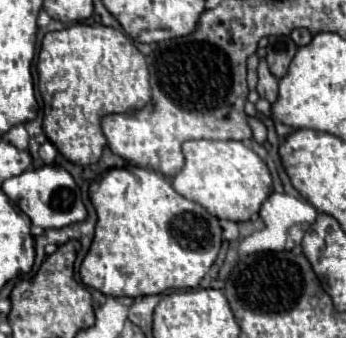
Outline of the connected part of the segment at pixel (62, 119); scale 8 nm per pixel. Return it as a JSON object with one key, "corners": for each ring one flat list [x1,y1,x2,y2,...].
{"corners":[[76,22,62,31,46,33,42,41,42,51,38,53,38,89,42,89,44,101,44,133,54,143,54,147,76,165,96,163,106,147,106,137,100,129,100,119,108,113,126,113,142,109,150,101,150,83,148,83,148,63,146,57,134,47,134,43,112,27,92,27]]}

